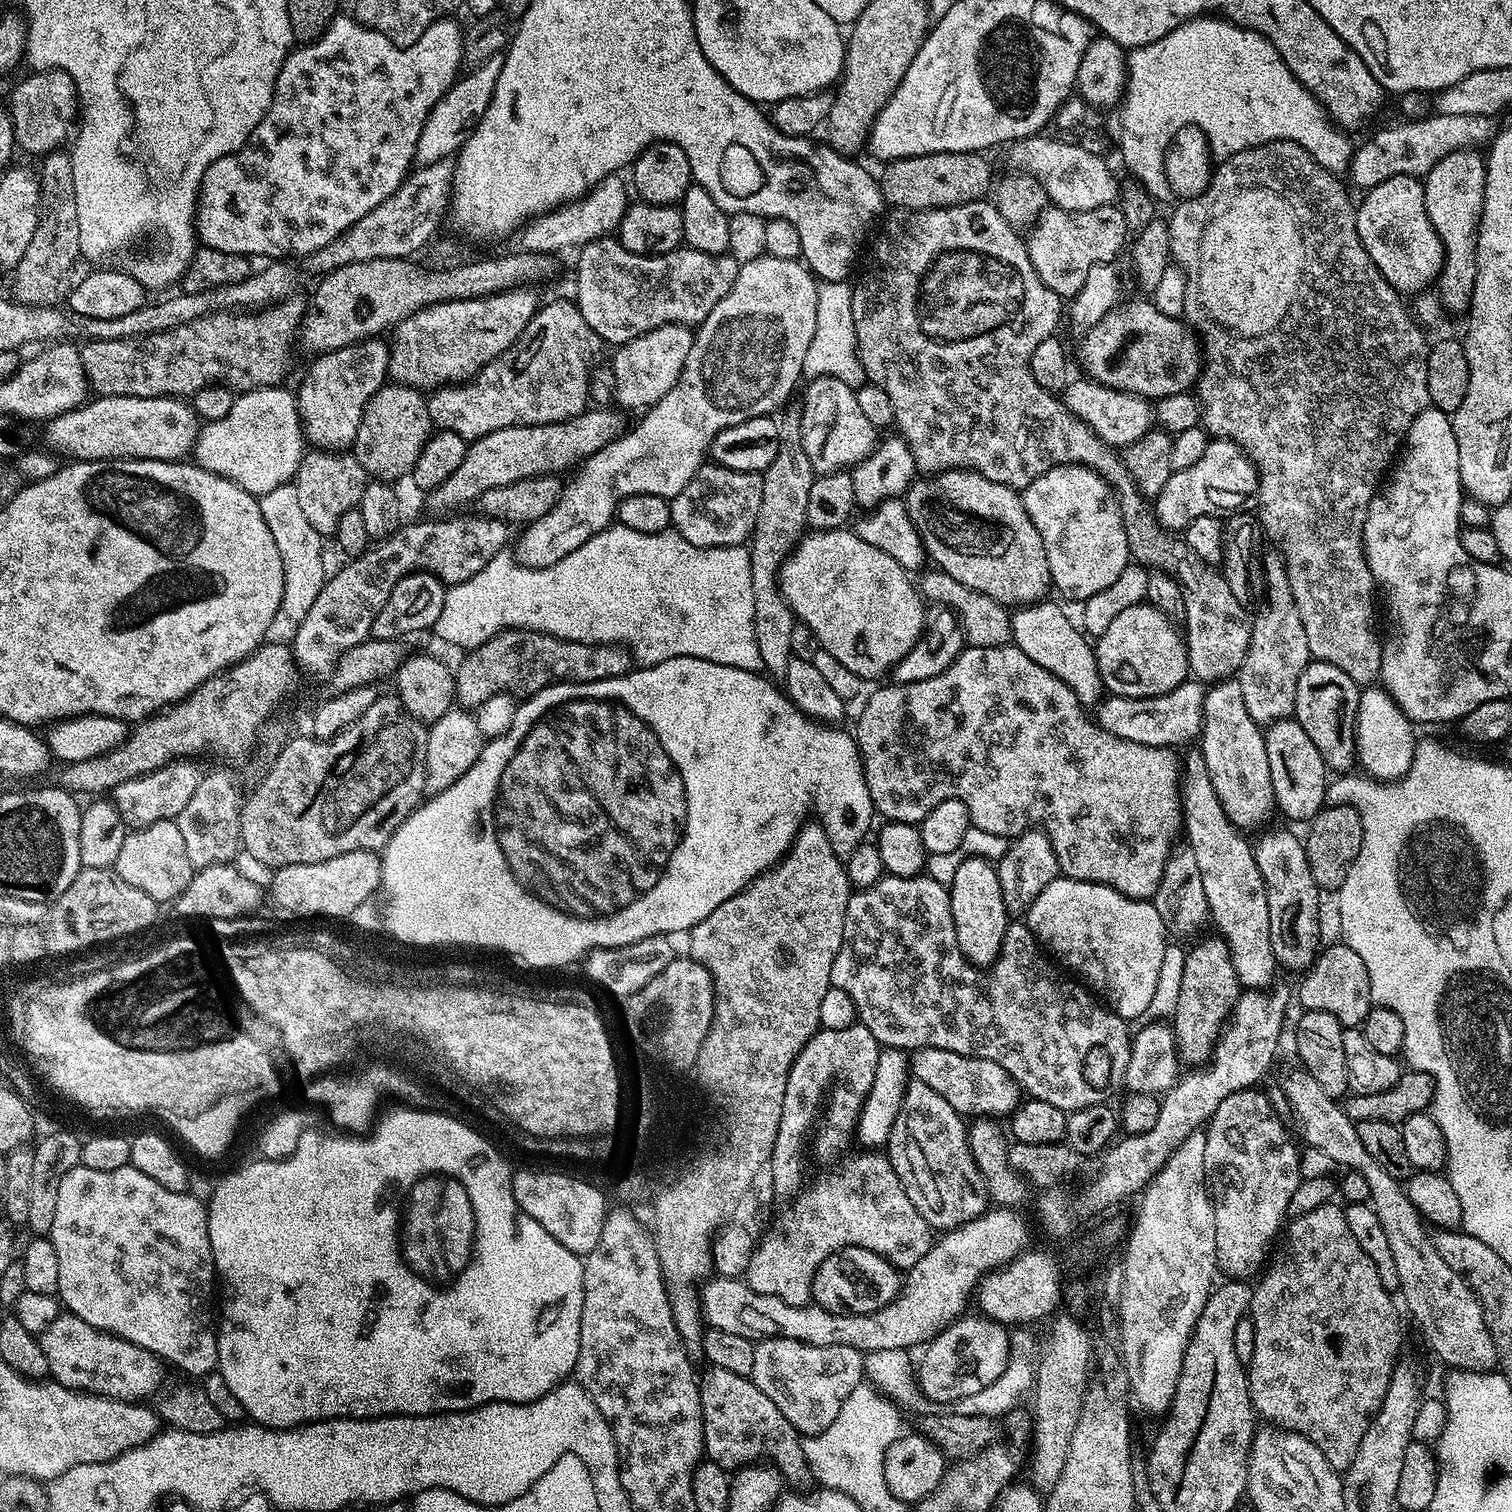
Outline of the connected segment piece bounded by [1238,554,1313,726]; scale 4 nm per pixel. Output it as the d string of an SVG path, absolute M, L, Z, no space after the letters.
M1279 554L1263 557L1262 581L1264 580L1264 605L1260 613L1251 617L1252 633L1250 634L1250 646L1246 650L1246 658L1242 662L1238 679L1242 686L1242 699L1246 701L1246 711L1250 718L1261 726L1267 726L1276 720L1287 720L1296 711L1296 699L1298 698L1298 678L1302 670L1313 659L1313 654L1308 649L1306 642L1306 629L1302 626L1302 618L1298 618L1298 606L1294 602L1294 596L1290 590L1288 575L1284 569L1284 557Z

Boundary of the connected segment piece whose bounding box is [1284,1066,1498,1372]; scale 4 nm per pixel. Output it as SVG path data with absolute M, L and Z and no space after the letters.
M1296 1066L1293 1072L1288 1072L1284 1076L1284 1088L1288 1091L1288 1096L1292 1099L1292 1104L1296 1107L1296 1112L1300 1115L1300 1128L1304 1131L1304 1140L1312 1148L1317 1148L1324 1156L1329 1156L1336 1164L1345 1164L1343 1167L1348 1170L1355 1170L1366 1178L1370 1186L1371 1206L1378 1214L1378 1220L1382 1222L1382 1228L1386 1230L1386 1238L1390 1241L1390 1251L1394 1253L1394 1263L1398 1266L1398 1278L1400 1279L1399 1291L1404 1292L1404 1300L1408 1303L1408 1308L1413 1316L1424 1327L1424 1334L1428 1338L1428 1344L1436 1351L1436 1356L1447 1367L1452 1370L1463 1370L1465 1372L1490 1372L1497 1367L1498 1357L1496 1354L1496 1343L1490 1334L1490 1330L1484 1321L1484 1311L1478 1302L1478 1298L1473 1294L1468 1281L1454 1271L1438 1254L1438 1250L1432 1244L1429 1229L1424 1229L1421 1217L1416 1211L1416 1207L1410 1202L1405 1185L1395 1180L1393 1173L1383 1164L1379 1164L1362 1146L1362 1138L1358 1138L1358 1130L1352 1119L1344 1113L1343 1107L1333 1097L1327 1096L1314 1082L1314 1078L1302 1066Z

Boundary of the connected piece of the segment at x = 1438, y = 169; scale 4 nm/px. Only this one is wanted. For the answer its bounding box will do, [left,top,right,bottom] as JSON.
[1422,148,1486,313]

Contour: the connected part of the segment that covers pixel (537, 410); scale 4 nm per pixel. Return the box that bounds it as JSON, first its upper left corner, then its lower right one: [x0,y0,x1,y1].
[427,300,594,442]

